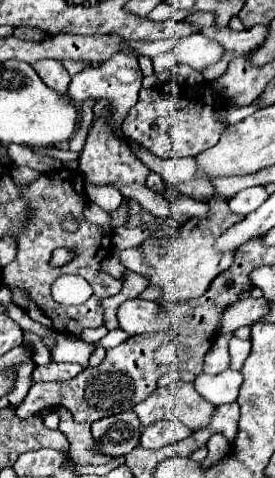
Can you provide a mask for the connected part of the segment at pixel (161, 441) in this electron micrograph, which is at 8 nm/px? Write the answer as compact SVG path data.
M158 421L144 429L140 437L140 447L144 449L162 449L166 445L178 443L192 435L192 431L178 421Z

